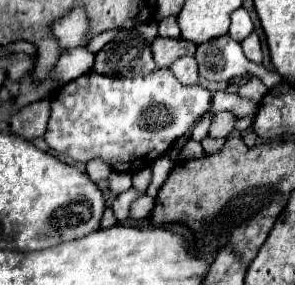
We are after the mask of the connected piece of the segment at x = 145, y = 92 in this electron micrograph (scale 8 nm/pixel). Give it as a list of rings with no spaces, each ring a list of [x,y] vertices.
[[[157,69],[153,73],[135,77],[105,77],[91,71],[73,79],[71,83],[65,83],[51,97],[51,119],[45,139],[51,149],[69,155],[75,161],[87,163],[89,159],[99,157],[107,161],[113,171],[135,173],[143,167],[149,167],[153,159],[167,153],[167,149],[179,137],[183,137],[201,117],[205,117],[211,109],[211,99],[213,95],[205,85],[181,85],[177,77],[173,77],[171,69]]]

